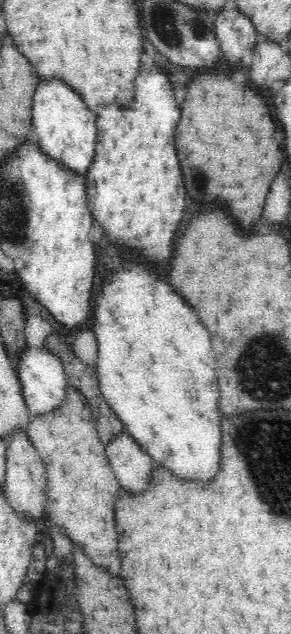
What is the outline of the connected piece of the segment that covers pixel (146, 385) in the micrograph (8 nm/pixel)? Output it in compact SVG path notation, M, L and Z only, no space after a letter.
M129 259L113 275L109 275L105 279L105 283L101 287L101 293L95 299L95 305L97 305L95 313L92 313L92 315L95 315L95 327L90 328L93 330L97 340L98 358L95 366L98 384L105 402L109 404L109 408L113 410L113 413L124 425L124 431L139 444L143 452L151 456L152 462L156 467L167 468L171 474L177 475L177 478L189 479L189 475L193 475L193 479L197 479L197 475L201 475L201 479L205 479L205 475L213 475L213 471L217 471L217 449L222 446L222 413L219 415L218 404L220 387L218 386L215 355L213 355L213 350L211 349L209 333L199 323L199 319L193 313L193 309L169 287L169 283L161 275L153 273L147 265L137 263L137 261L129 261Z

